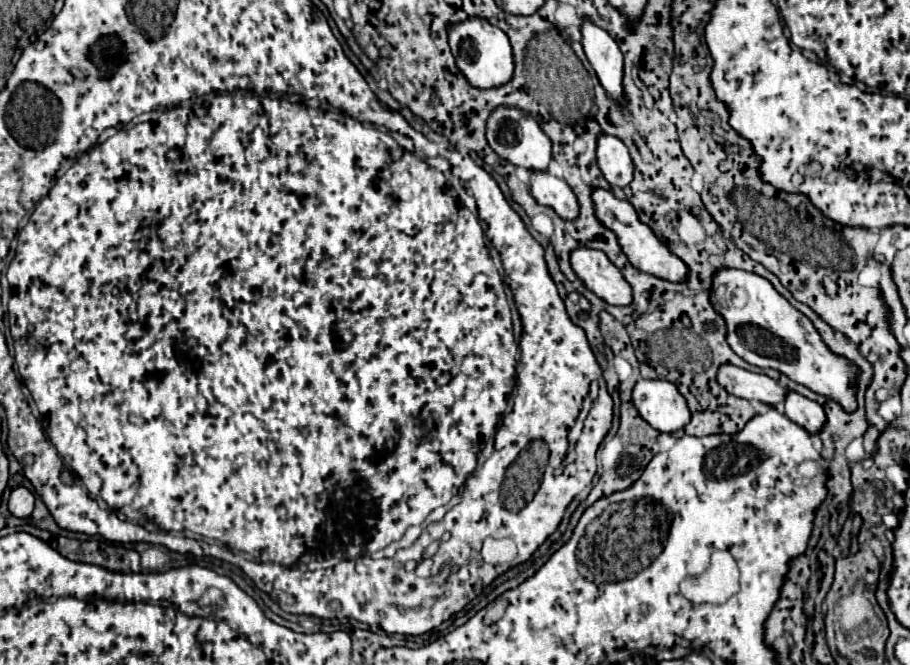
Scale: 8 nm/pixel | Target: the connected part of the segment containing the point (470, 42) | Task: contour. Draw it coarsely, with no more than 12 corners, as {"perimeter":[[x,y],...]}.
{"perimeter":[[475,17],[449,27],[459,71],[473,87],[513,79],[511,43]]}

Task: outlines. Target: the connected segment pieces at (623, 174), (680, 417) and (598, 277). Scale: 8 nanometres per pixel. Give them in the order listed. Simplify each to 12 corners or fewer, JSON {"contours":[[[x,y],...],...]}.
{"contours":[[[599,135],[597,163],[615,187],[627,187],[635,163],[627,147]],[[641,379],[633,389],[639,415],[671,433],[691,421],[675,383]],[[579,247],[571,267],[609,305],[633,291],[603,251]]]}

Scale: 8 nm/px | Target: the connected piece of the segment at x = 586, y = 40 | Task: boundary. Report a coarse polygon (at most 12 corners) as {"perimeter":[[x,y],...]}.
{"perimeter":[[583,21],[585,55],[611,99],[623,103],[623,53],[607,31]]}

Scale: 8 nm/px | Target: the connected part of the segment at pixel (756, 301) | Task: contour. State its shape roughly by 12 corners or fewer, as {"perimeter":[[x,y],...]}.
{"perimeter":[[713,277],[741,359],[857,411],[857,365],[767,279]]}

